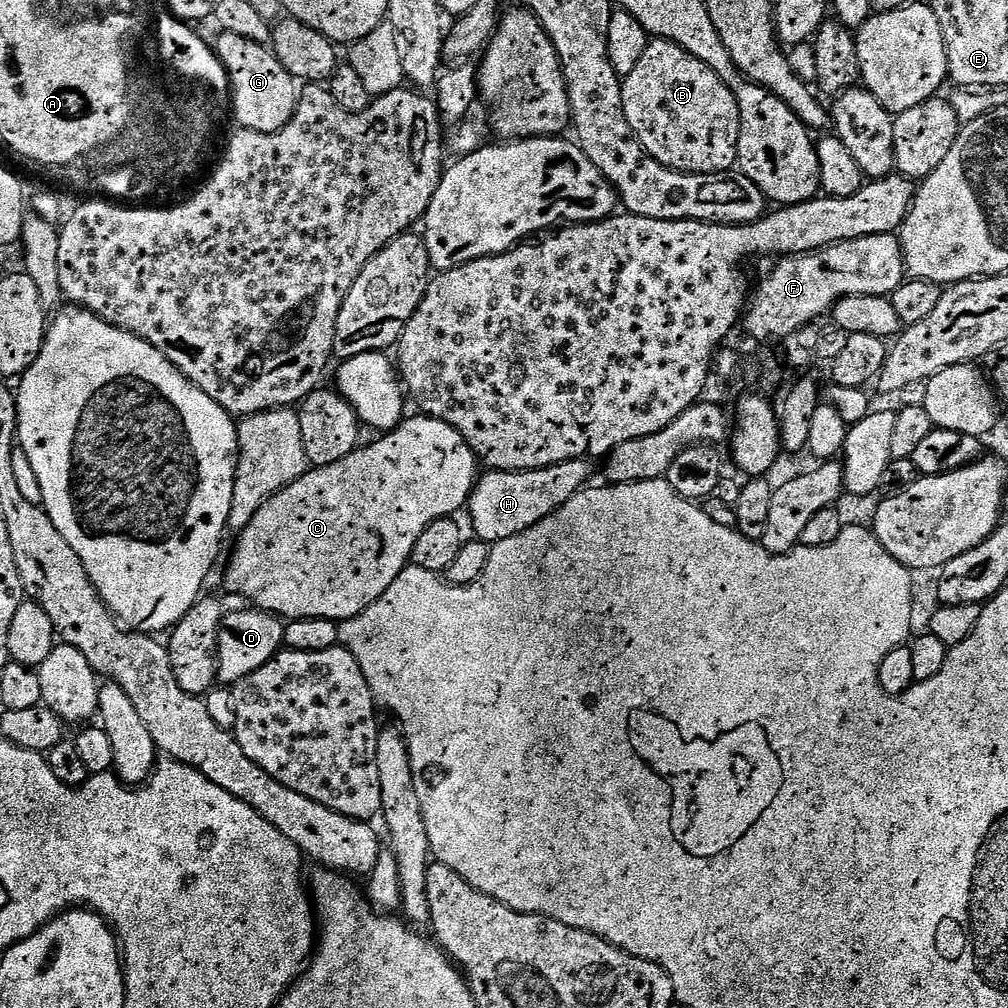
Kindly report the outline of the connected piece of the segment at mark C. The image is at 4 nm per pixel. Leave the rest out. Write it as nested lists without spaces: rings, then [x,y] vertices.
[[[416,414],[413,420],[407,419],[391,434],[384,434],[376,439],[380,440],[374,441],[369,448],[364,446],[351,452],[342,462],[334,462],[325,468],[312,468],[305,472],[293,484],[276,493],[260,507],[258,514],[254,514],[254,518],[247,527],[239,533],[240,541],[237,542],[236,549],[232,552],[228,573],[224,576],[225,586],[234,595],[248,600],[244,602],[251,602],[262,612],[274,612],[288,622],[306,618],[326,618],[341,622],[365,612],[373,602],[383,598],[388,588],[393,587],[403,577],[404,569],[409,567],[412,551],[418,538],[422,538],[422,534],[436,520],[455,517],[457,515],[455,512],[459,508],[461,511],[467,505],[468,499],[472,496],[472,489],[475,488],[478,481],[478,471],[476,472],[478,461],[468,443],[462,438],[462,434],[454,430],[454,426],[423,414]]]

